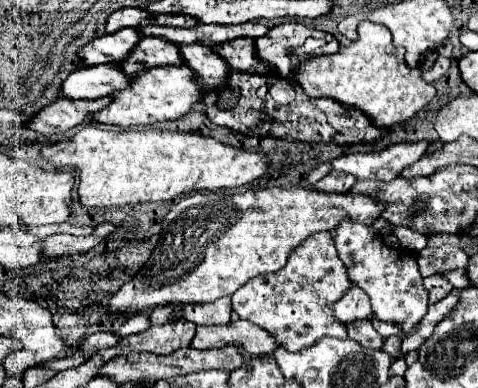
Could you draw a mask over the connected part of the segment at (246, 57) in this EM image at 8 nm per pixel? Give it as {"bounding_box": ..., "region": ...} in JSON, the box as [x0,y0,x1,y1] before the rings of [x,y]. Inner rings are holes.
{"bounding_box":[212,39,270,75],"region":[[[234,39],[214,45],[212,49],[216,49],[216,53],[220,53],[220,57],[224,57],[224,61],[228,61],[228,65],[232,65],[232,69],[236,71],[258,73],[258,75],[270,73],[270,67],[256,57],[254,39]]]}

